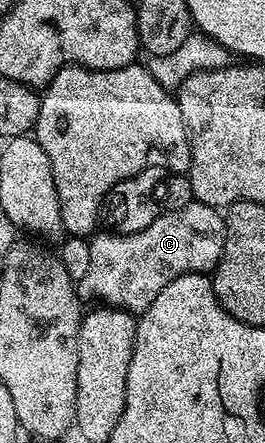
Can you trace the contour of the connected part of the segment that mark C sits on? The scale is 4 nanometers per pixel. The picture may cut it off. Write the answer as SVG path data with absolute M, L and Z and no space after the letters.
M194 201L178 211L158 215L147 229L130 235L101 234L89 239L91 262L79 280L80 294L107 307L140 313L175 277L209 273L216 268L225 244L225 216L216 207Z

